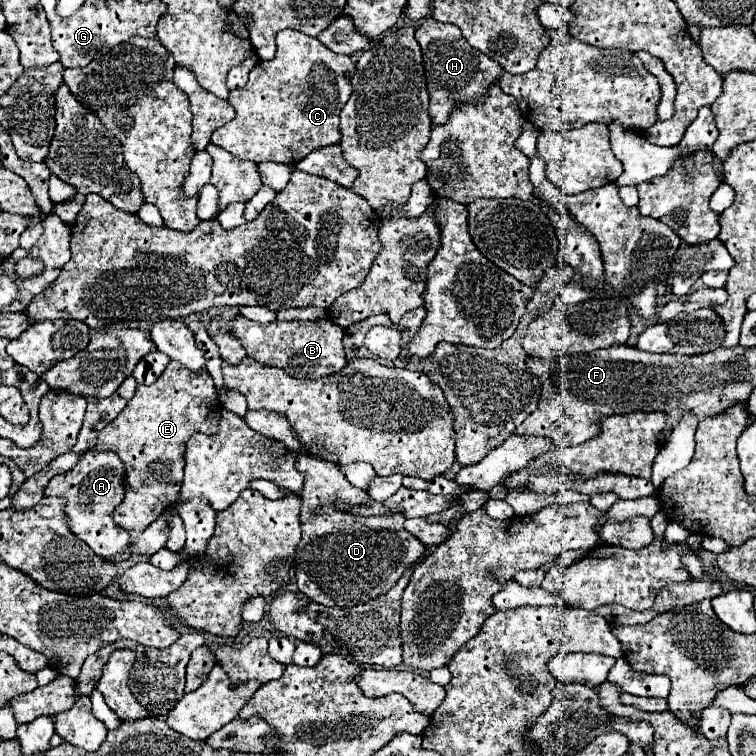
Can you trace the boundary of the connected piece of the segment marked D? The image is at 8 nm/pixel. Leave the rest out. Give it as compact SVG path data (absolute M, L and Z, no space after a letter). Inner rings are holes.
M299 453L297 467L305 475L305 487L299 493L303 501L303 539L295 551L299 593L325 607L353 607L387 593L401 579L405 569L417 563L427 551L419 543L419 539L403 531L405 517L357 517L337 511L333 507L333 501L343 497L347 497L345 501L357 501L357 497L367 497L367 493L345 485L347 479L343 479L343 473L335 463L311 457L307 453ZM355 523L363 527L351 527Z

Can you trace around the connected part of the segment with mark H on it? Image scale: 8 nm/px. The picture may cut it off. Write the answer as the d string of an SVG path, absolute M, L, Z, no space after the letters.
M427 17L415 31L415 39L423 51L423 65L425 65L425 79L427 89L431 95L429 115L435 125L447 121L451 109L457 103L475 103L483 97L483 89L487 89L493 79L499 79L503 69L499 63L483 55L481 51L473 49L461 35L455 25L439 23L433 17Z

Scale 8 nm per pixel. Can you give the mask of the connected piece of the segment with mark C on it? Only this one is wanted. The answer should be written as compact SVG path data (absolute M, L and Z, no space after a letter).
M283 29L277 33L277 53L271 61L261 61L249 75L245 87L231 91L229 103L237 111L237 117L219 127L211 135L211 143L223 147L239 159L249 159L253 163L275 161L283 165L295 165L311 151L327 145L337 145L341 139L339 131L339 111L349 101L351 95L351 75L355 73L355 63L349 55L335 55L327 51L323 43L315 37L307 37L295 29Z

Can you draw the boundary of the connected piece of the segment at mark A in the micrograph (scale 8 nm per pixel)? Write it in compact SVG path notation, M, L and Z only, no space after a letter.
M87 451L81 455L79 463L61 475L55 475L51 483L47 485L45 495L59 495L67 499L67 523L69 529L85 541L95 555L103 559L115 559L121 555L129 543L127 531L123 531L119 525L113 521L113 511L115 507L123 501L125 493L125 465L119 459L117 453L111 451Z

